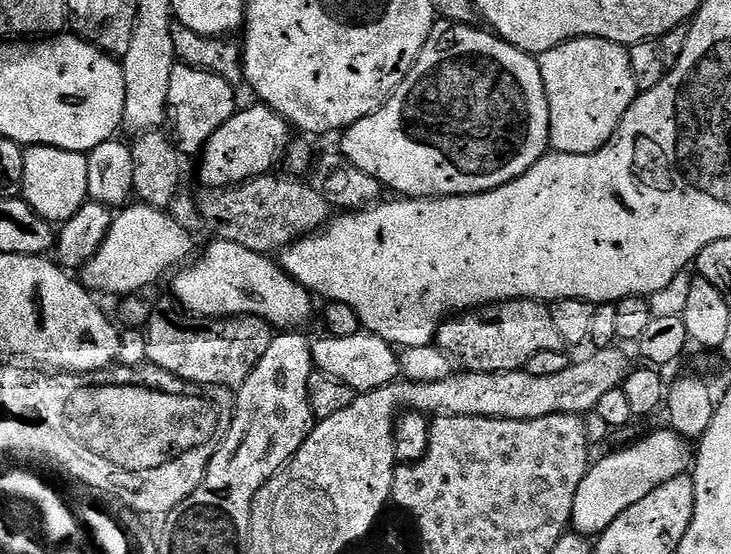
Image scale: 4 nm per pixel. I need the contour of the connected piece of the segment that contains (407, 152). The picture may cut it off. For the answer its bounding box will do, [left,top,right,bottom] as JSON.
[339,19,550,198]

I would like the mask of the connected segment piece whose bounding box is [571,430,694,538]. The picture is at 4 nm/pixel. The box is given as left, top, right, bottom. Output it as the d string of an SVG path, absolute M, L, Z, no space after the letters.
M671 430L652 432L641 438L637 444L629 448L620 448L609 456L589 467L582 478L582 486L578 486L578 494L574 496L571 527L577 533L592 538L604 532L622 510L630 510L634 502L642 502L646 494L654 494L658 486L670 482L672 478L685 475L694 464L694 448L685 437Z

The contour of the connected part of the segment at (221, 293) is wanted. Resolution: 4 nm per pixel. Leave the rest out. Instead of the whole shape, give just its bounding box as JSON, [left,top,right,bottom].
[171,238,313,330]

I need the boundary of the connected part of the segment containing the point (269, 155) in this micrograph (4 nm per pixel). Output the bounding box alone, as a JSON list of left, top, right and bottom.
[200,102,294,190]

